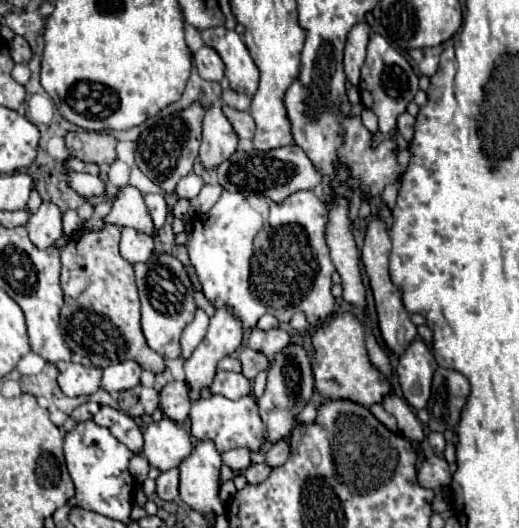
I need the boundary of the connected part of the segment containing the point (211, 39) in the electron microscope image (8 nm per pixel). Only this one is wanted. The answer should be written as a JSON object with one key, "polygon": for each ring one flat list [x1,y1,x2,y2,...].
{"polygon":[[210,27,202,31,202,41,222,57,230,87,252,97,258,87,260,71,254,65,242,37,228,27]]}

